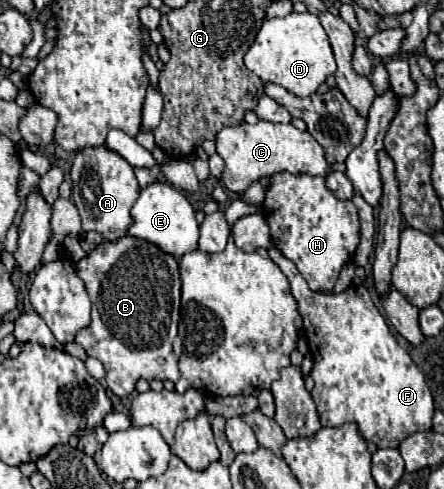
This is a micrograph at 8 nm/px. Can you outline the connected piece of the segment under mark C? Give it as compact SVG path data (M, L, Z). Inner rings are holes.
M259 120L253 126L243 122L239 126L223 128L217 136L217 154L225 160L221 180L225 188L235 194L243 194L261 176L271 176L277 172L313 174L313 176L329 174L325 150L309 132L301 132L293 124L273 124Z

